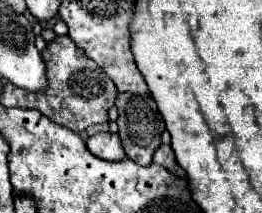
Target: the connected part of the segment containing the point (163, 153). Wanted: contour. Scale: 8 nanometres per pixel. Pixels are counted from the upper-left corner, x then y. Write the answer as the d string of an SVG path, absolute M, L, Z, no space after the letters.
M161 145L161 147L155 151L155 155L153 155L153 163L165 167L169 173L173 173L173 175L177 175L177 177L185 177L185 171L183 171L183 169L177 165L177 161L175 161L175 155L173 155L171 145Z

